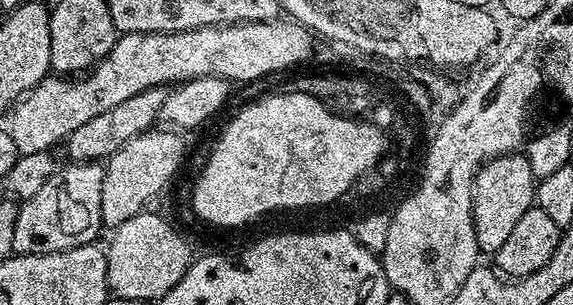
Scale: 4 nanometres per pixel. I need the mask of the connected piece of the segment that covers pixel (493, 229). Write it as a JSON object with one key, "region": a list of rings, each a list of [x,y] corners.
{"region":[[[520,152],[503,154],[501,158],[491,158],[481,166],[476,174],[476,184],[472,187],[472,219],[476,239],[485,255],[495,255],[496,250],[502,248],[502,244],[506,244],[511,230],[514,229],[514,224],[518,224],[518,219],[534,205],[537,181],[538,179],[532,175],[527,157]]]}

